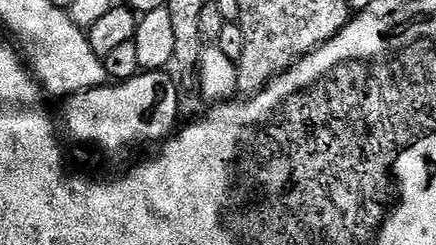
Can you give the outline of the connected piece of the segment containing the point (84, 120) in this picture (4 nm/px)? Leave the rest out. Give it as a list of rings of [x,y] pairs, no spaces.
[[[145,69],[143,72],[135,74],[131,80],[128,82],[112,82],[106,86],[99,86],[98,88],[94,88],[93,90],[87,90],[86,92],[82,92],[81,94],[76,94],[70,99],[67,99],[63,103],[64,106],[64,122],[62,118],[62,126],[68,129],[68,134],[73,138],[76,142],[81,142],[84,146],[93,146],[96,150],[101,150],[104,154],[120,154],[123,150],[128,150],[131,146],[148,146],[151,142],[156,142],[155,144],[163,143],[165,140],[172,137],[174,131],[177,129],[178,123],[181,121],[180,118],[180,98],[182,99],[182,90],[178,85],[177,79],[175,77],[172,78],[168,75],[168,72],[165,72],[163,69],[157,70],[147,70]]]

